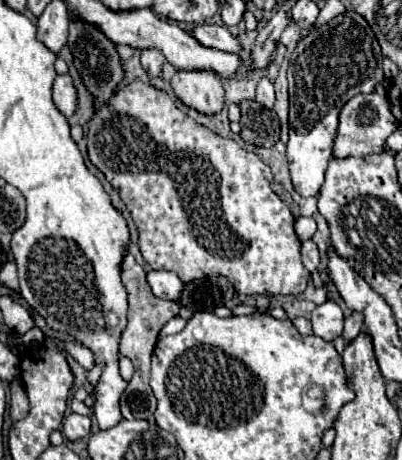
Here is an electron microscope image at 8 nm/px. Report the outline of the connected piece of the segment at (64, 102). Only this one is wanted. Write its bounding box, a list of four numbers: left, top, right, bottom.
[53,75,77,117]

